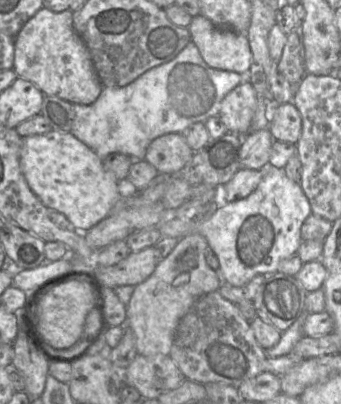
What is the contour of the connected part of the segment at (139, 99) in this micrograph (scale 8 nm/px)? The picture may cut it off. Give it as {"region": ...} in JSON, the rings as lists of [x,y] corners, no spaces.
{"region":[[[191,41],[173,60],[148,70],[132,83],[122,88],[103,87],[100,96],[91,105],[73,104],[75,118],[70,132],[102,159],[112,153],[121,153],[133,160],[144,160],[147,148],[154,139],[181,133],[192,124],[204,123],[218,116],[222,100],[245,81],[245,76],[211,68]]]}

